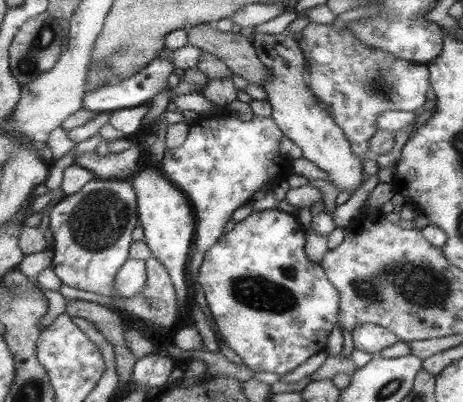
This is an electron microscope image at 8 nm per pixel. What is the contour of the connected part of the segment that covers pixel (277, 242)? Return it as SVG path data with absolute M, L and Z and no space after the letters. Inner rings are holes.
M277 208L252 211L231 231L222 233L201 259L197 287L203 290L214 321L217 345L222 339L242 359L243 365L255 372L266 371L282 377L311 355L324 351L327 335L337 323L340 297L336 287L323 275L323 269L307 261L301 227L293 215L281 213Z

